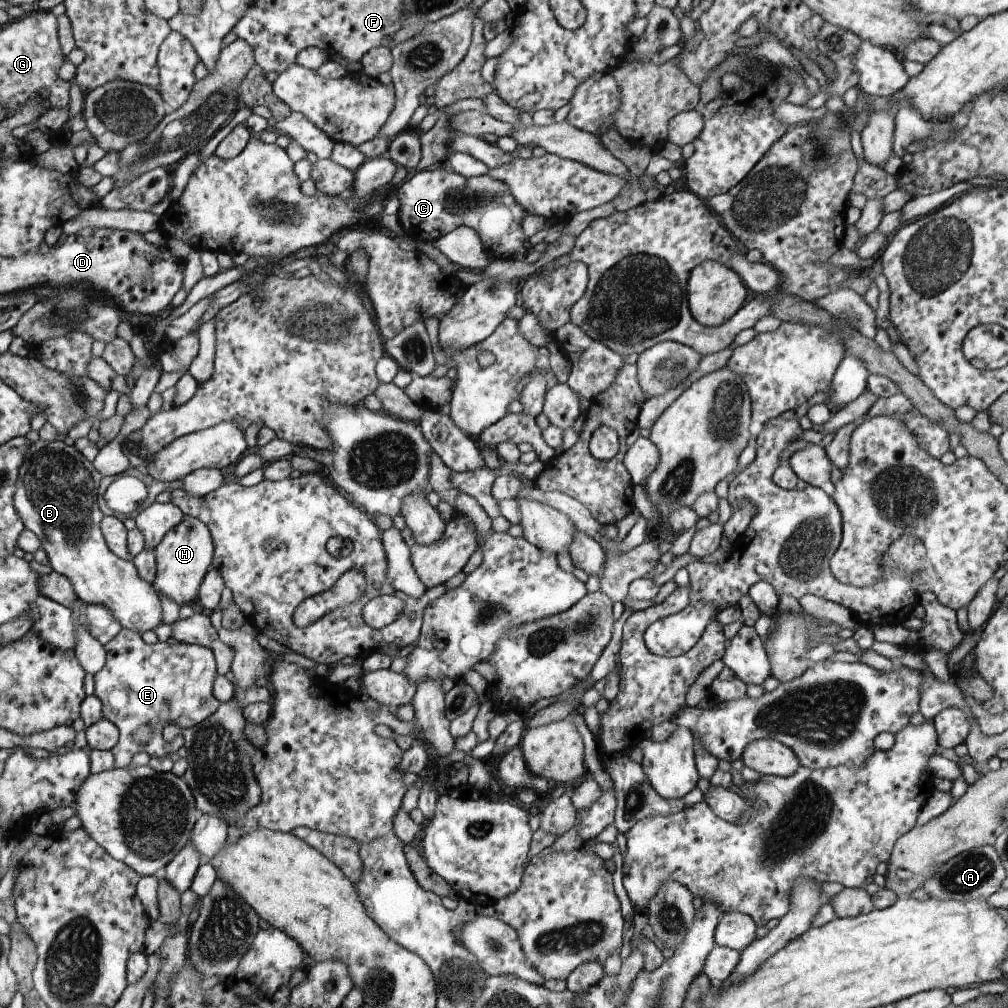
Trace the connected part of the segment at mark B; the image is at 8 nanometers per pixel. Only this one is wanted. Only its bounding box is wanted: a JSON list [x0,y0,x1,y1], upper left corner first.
[14,439,163,635]

